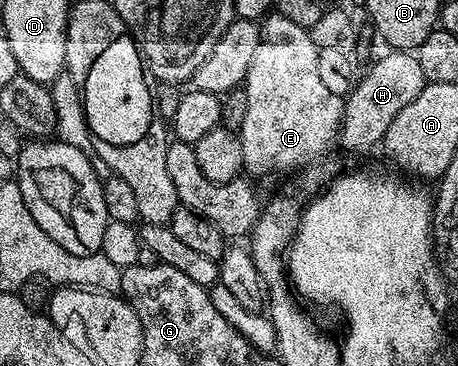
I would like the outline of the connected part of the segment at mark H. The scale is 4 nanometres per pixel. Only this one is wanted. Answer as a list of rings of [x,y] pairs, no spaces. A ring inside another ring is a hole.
[[[386,50],[382,59],[377,59],[369,67],[369,72],[362,74],[353,84],[353,90],[344,96],[345,112],[341,118],[341,133],[339,136],[340,150],[369,151],[380,144],[385,138],[391,121],[419,93],[423,93],[426,77],[423,65],[419,65],[416,54],[411,51]]]

